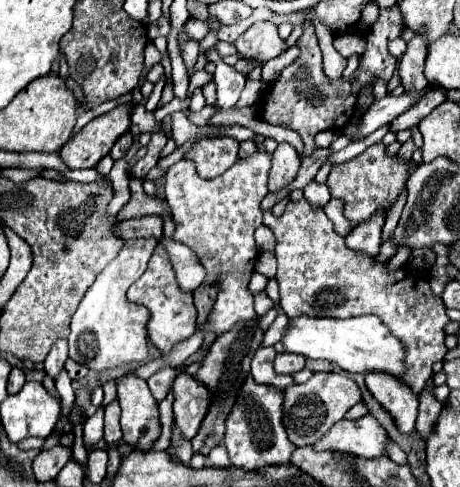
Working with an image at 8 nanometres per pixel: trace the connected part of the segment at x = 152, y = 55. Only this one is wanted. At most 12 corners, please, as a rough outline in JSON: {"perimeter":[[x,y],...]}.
{"perimeter":[[149,41],[144,51],[144,70],[138,85],[146,81],[149,70],[160,63],[162,55]]}

